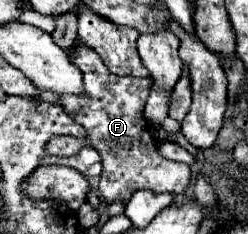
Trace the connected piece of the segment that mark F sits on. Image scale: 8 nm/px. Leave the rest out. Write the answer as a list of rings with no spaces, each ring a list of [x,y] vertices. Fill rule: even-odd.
[[[79,40],[69,50],[69,56],[83,72],[87,96],[61,96],[61,106],[75,122],[83,124],[89,144],[97,148],[103,158],[103,172],[99,184],[101,196],[107,202],[127,202],[137,190],[183,194],[191,182],[189,166],[183,162],[165,160],[159,154],[157,140],[147,128],[147,120],[143,118],[151,80],[111,74],[107,66],[99,60],[99,56],[95,56],[95,52],[91,52],[91,48],[87,48]]]

